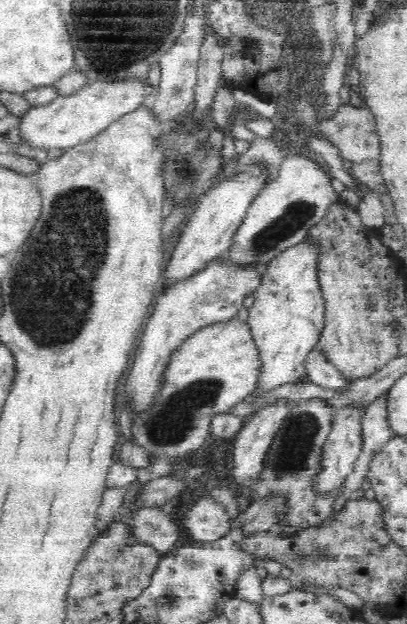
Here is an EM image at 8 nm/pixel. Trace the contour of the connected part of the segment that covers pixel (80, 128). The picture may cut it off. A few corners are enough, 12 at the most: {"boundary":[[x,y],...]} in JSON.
{"boundary":[[86,83],[19,114],[19,141],[64,150],[101,133],[155,89]]}

